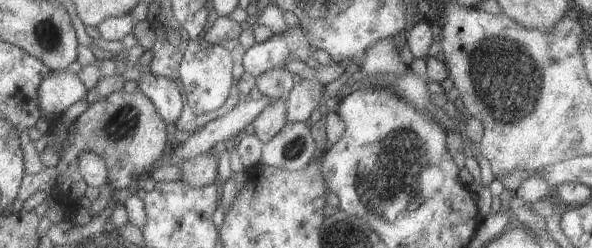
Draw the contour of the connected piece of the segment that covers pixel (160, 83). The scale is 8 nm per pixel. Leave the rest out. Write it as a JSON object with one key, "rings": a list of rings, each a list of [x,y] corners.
{"rings":[[[149,72],[141,75],[137,81],[137,88],[148,96],[165,123],[174,123],[183,109],[183,99],[179,95],[177,85],[165,76]]]}

